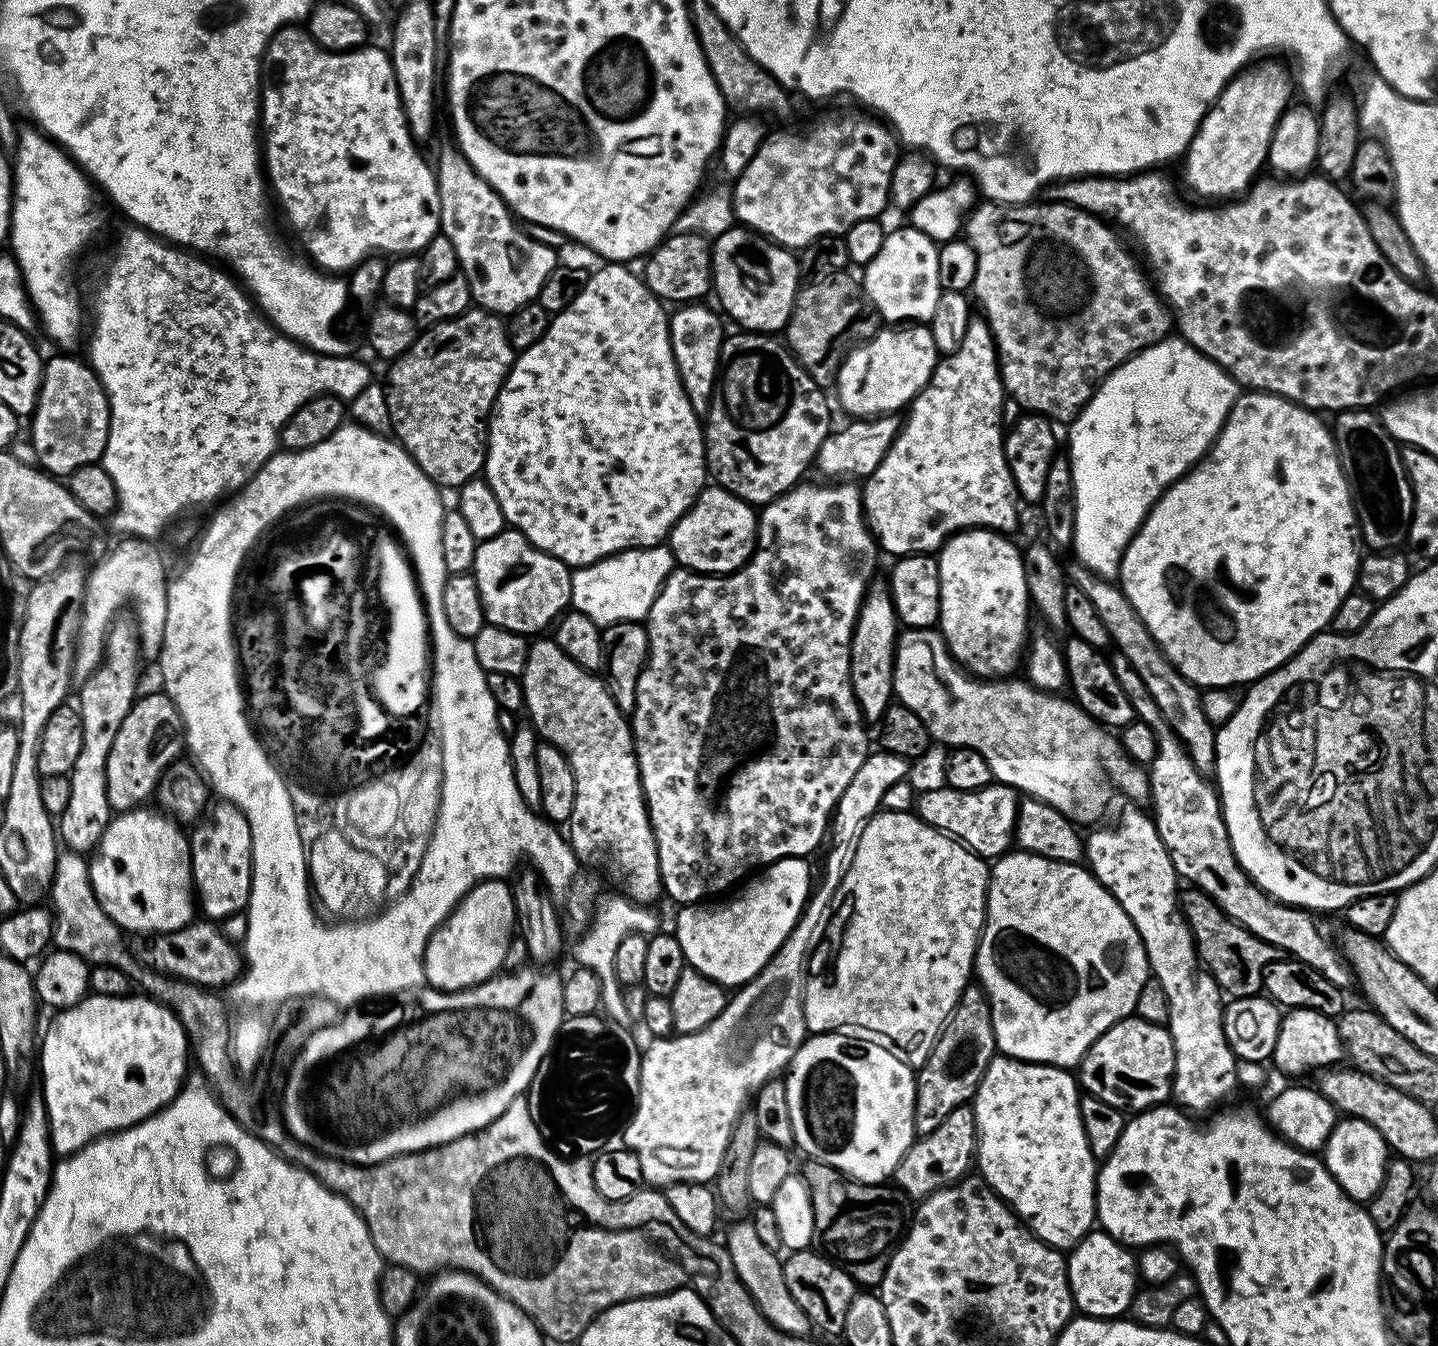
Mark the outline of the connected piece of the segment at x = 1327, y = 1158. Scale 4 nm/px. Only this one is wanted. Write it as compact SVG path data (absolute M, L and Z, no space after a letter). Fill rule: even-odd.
M1355 1118L1341 1119L1334 1126L1328 1141L1324 1143L1322 1149L1322 1163L1328 1169L1329 1174L1340 1183L1340 1188L1357 1202L1367 1202L1376 1195L1376 1191L1382 1186L1384 1181L1384 1171L1390 1159L1390 1149L1382 1134L1378 1134L1376 1128L1370 1126L1365 1120Z

